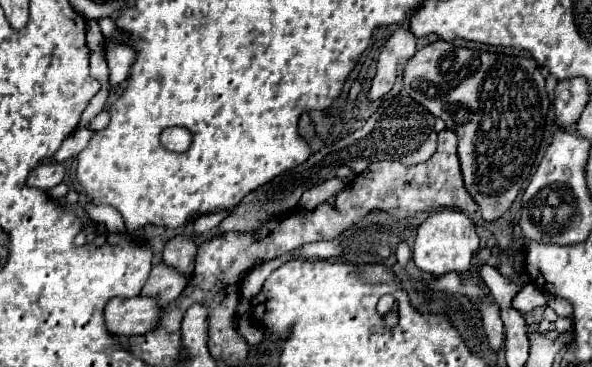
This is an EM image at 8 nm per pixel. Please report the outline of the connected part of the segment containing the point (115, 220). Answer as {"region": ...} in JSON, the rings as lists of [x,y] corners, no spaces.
{"region":[[[90,202],[84,207],[89,217],[98,223],[104,223],[109,233],[125,233],[126,227],[122,216],[116,209],[107,205],[94,206]]]}

